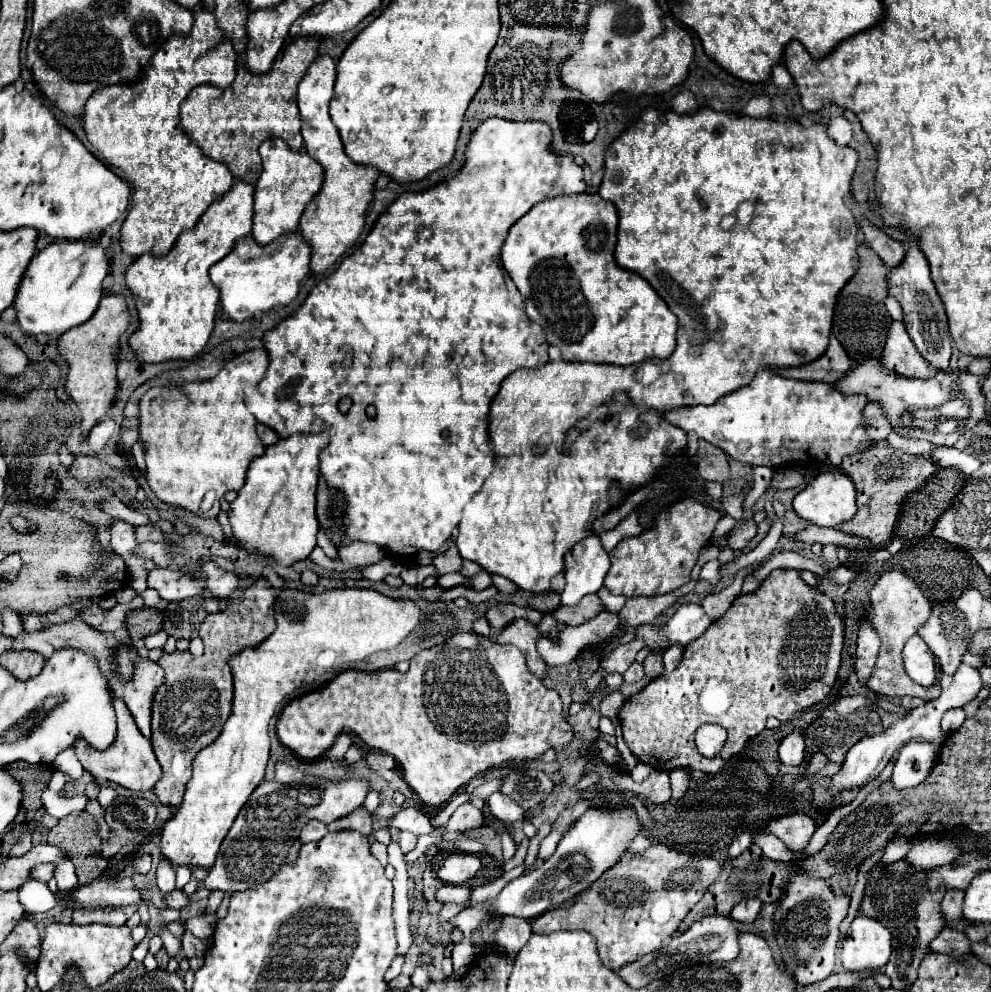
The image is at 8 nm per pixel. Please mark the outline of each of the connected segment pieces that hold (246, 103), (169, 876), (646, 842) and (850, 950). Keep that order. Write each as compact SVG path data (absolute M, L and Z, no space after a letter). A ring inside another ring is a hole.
M296 37L286 43L272 69L264 75L252 75L244 69L244 65L240 65L234 83L224 91L212 85L194 87L186 101L180 105L182 131L200 147L204 155L224 163L236 181L254 185L262 169L258 155L262 141L268 137L280 137L292 151L302 149L296 89L308 65L318 55L316 49L318 37Z
M164 857L158 863L156 869L156 881L162 893L168 893L176 887L176 873L174 873L174 865L168 865L168 861L164 861Z
M642 830L632 841L630 845L630 851L632 851L632 853L642 853L651 845L651 841L646 834L648 834L648 832Z
M858 915L842 945L842 965L846 971L874 971L886 965L890 951L890 931L882 923Z

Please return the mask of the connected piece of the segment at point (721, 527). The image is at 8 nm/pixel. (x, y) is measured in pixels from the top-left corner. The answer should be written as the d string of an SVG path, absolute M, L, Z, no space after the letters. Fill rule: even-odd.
M724 515L724 517L718 521L718 525L716 525L716 531L714 531L714 537L712 537L712 539L720 537L720 535L726 535L734 525L736 525L736 521L734 521L730 515Z

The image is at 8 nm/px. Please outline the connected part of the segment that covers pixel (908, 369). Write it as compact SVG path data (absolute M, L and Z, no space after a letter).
M892 321L888 329L888 337L884 343L884 365L906 377L932 377L934 369L924 361L918 349L912 345L902 321Z

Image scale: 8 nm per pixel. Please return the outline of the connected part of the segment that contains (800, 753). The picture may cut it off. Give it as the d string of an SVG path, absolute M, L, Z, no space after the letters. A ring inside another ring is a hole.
M790 733L782 739L778 749L780 761L784 765L800 765L804 761L804 737L802 733Z

